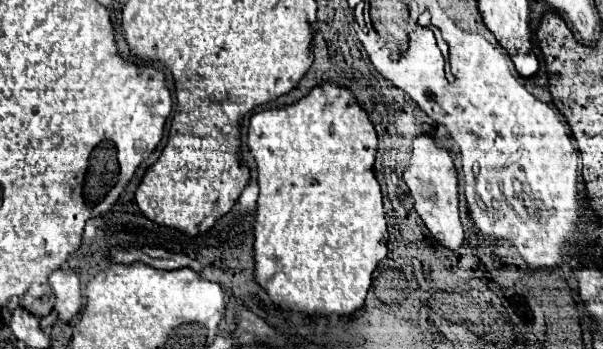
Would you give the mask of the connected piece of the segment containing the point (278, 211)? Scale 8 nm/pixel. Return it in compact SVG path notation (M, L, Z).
M329 85L329 89L313 89L307 97L299 99L295 105L275 111L259 111L251 117L249 135L247 135L249 153L257 163L257 183L259 183L259 199L257 199L257 215L255 215L255 283L265 289L269 299L281 311L327 317L327 315L351 315L363 307L365 295L371 287L373 271L387 257L387 223L381 205L381 187L373 175L373 161L377 153L377 135L367 117L367 113L355 103L353 95L347 89L337 85Z

